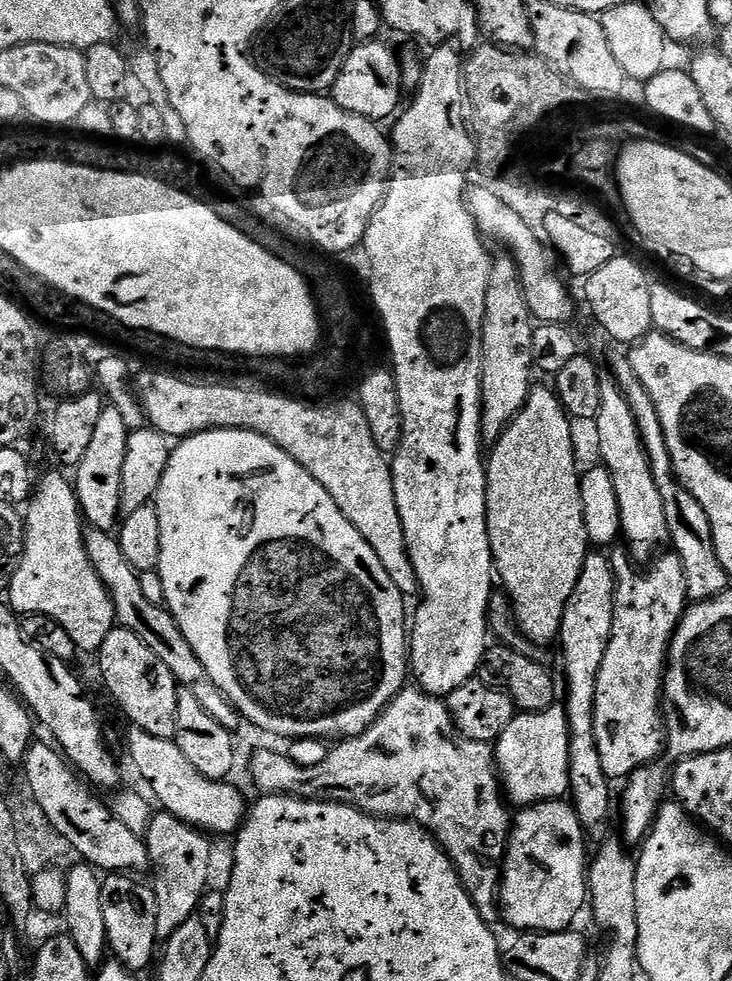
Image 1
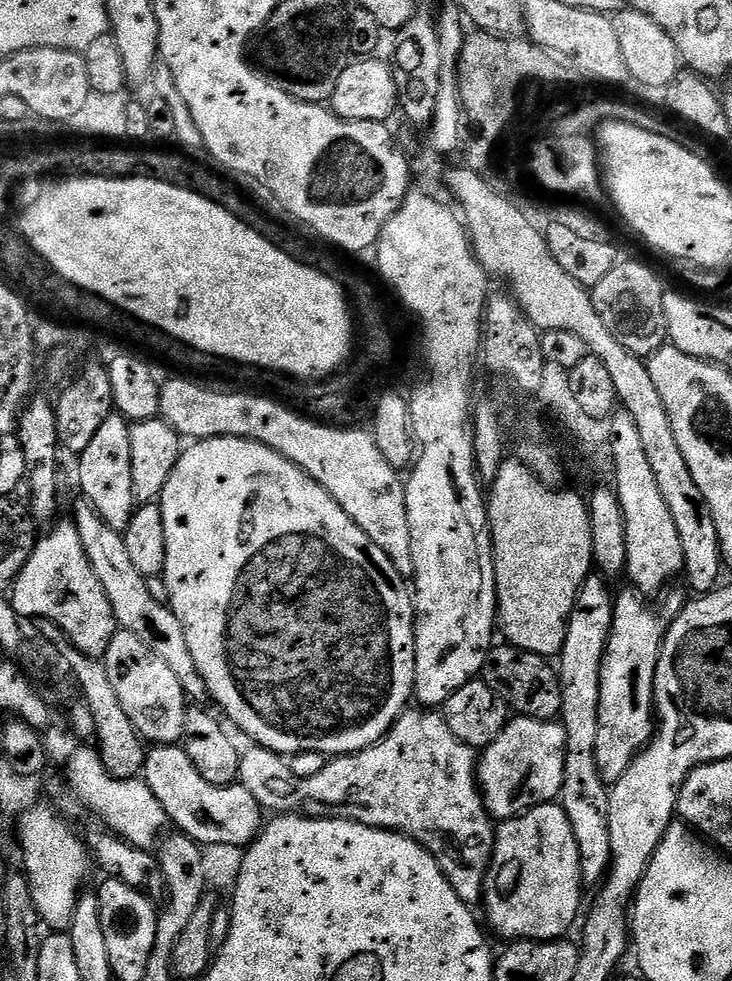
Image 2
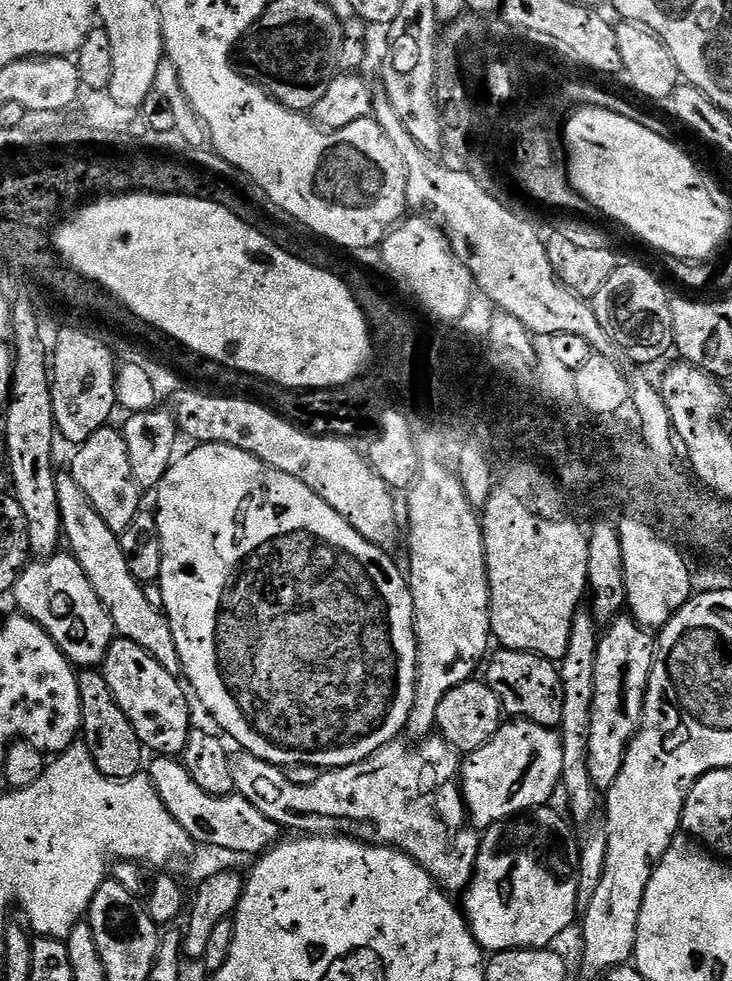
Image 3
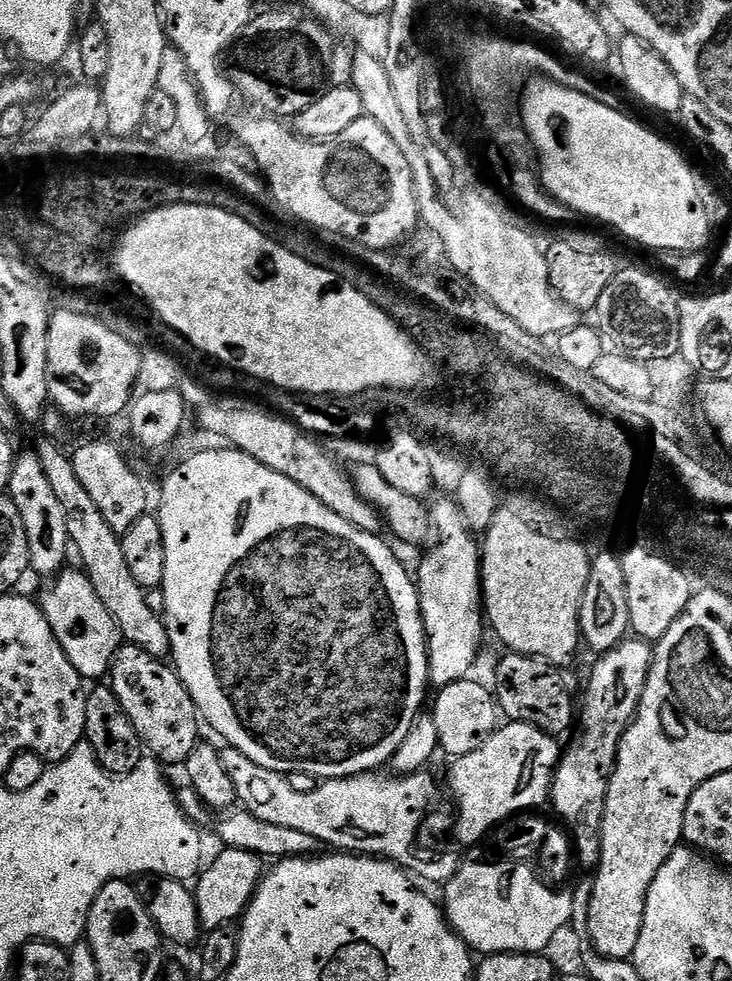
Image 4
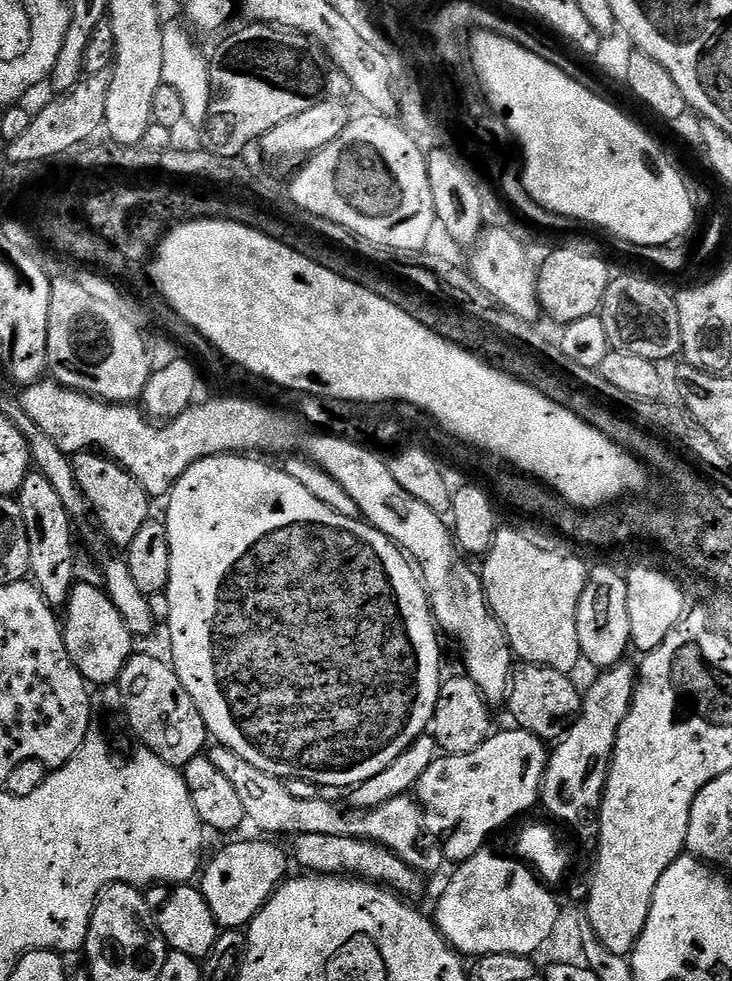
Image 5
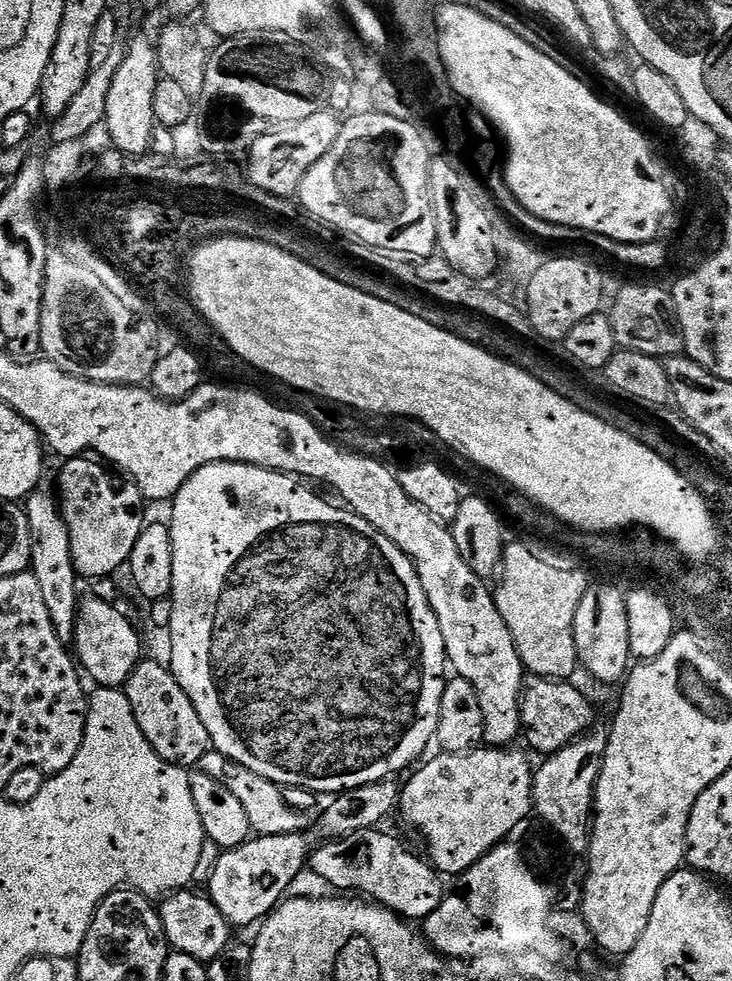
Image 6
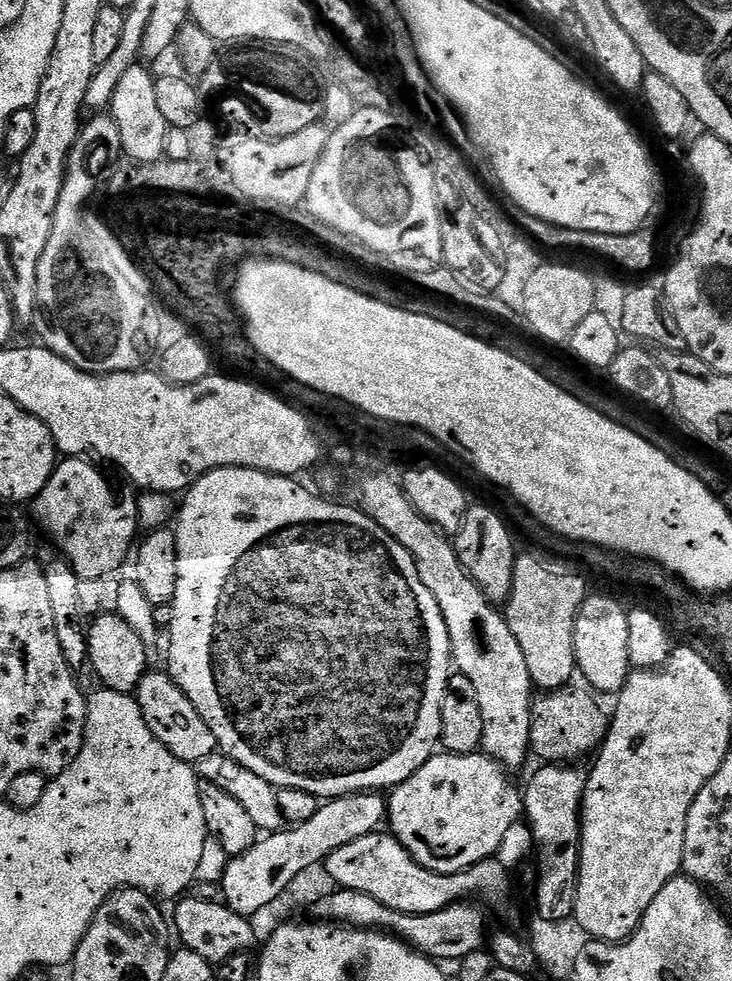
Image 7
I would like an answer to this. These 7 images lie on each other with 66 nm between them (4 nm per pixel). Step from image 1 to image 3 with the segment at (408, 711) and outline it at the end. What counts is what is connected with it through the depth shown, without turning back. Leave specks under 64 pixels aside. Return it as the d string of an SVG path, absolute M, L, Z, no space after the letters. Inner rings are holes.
M433 734L427 740L403 744L403 739L391 740L368 760L345 768L321 771L318 782L310 786L294 786L283 767L254 758L243 750L231 753L230 771L234 774L235 795L246 798L250 806L262 810L270 822L278 822L281 829L293 828L293 833L310 836L351 836L365 844L383 844L405 852L414 858L437 884L449 894L463 894L468 890L480 853L481 833L470 823L468 805L462 791L462 756L451 748L443 736Z

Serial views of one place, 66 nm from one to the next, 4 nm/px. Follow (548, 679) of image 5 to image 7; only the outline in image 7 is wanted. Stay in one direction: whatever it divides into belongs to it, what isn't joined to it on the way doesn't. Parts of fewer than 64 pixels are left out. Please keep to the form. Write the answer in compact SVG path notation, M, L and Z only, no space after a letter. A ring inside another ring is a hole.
M569 686L557 688L547 694L540 694L532 702L532 721L530 722L530 752L545 765L561 766L580 762L583 756L591 757L604 743L610 723L609 713L595 700L587 687ZM592 696L593 697L592 697ZM592 752L592 753L591 753Z

